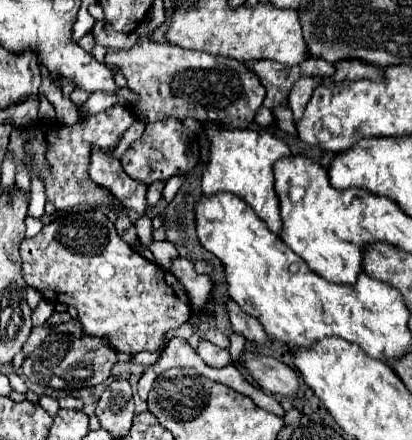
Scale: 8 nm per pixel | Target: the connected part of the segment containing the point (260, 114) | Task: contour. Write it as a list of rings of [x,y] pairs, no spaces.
[[[261,106],[255,114],[254,122],[261,128],[269,127],[274,120],[273,113],[270,109]]]

